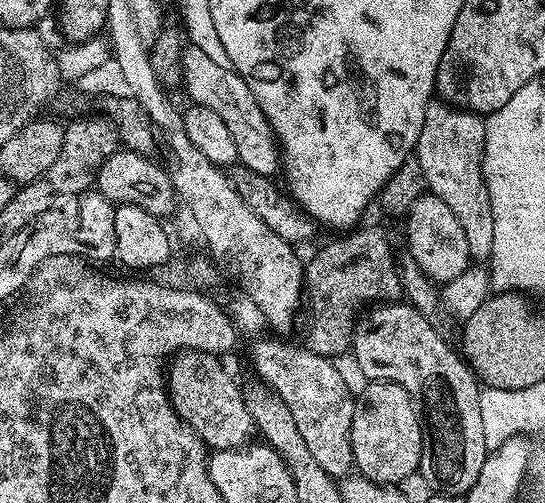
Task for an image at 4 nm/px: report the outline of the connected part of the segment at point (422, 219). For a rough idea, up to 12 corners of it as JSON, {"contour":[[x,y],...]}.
{"contour":[[432,193],[407,216],[408,258],[438,285],[471,266],[455,213]]}

